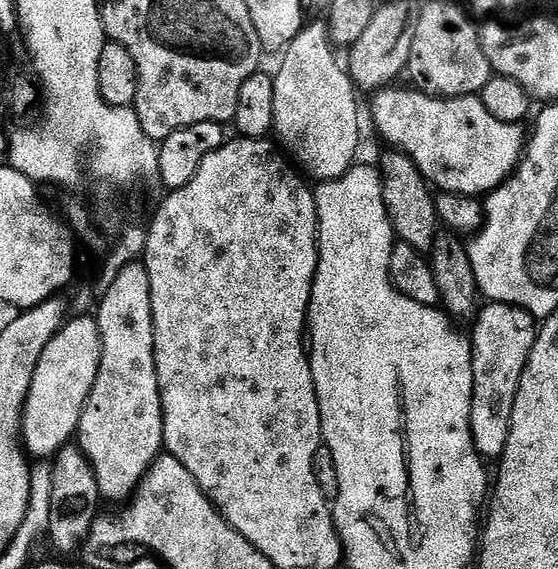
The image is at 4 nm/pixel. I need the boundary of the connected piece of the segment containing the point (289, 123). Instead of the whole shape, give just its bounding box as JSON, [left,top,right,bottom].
[273,19,360,182]

